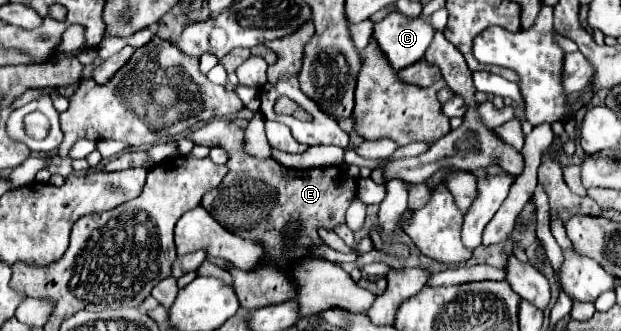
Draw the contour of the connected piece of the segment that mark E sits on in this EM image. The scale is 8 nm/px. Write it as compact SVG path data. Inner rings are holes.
M212 120L186 138L202 146L224 146L230 156L224 182L204 194L202 208L228 232L264 246L262 260L254 270L244 272L236 266L230 268L240 306L254 310L296 298L296 282L292 282L290 276L292 264L312 258L314 254L310 248L324 244L318 236L320 228L334 230L338 224L346 222L344 216L356 198L358 182L338 166L290 170L274 160L258 160L244 150L244 130L232 120Z

